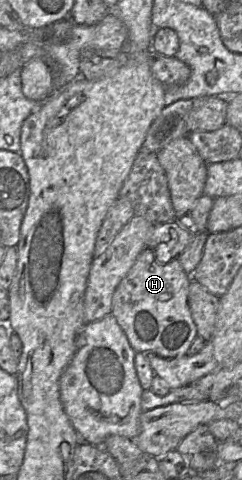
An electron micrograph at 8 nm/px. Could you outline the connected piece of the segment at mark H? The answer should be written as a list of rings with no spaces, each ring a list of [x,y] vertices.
[[[150,249],[139,254],[113,294],[111,313],[135,352],[154,353],[163,358],[187,355],[198,336],[188,303],[190,283],[191,277],[178,259],[161,264]]]

